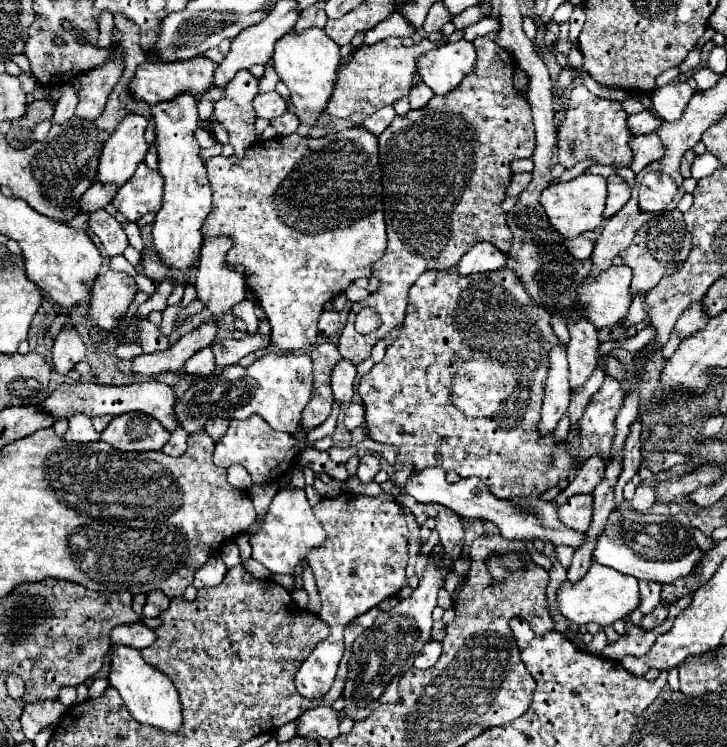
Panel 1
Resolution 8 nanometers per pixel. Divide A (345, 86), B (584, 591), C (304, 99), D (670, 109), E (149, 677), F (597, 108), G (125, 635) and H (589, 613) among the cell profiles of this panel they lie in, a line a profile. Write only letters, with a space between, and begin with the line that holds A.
A
B H
C
D
E
F
G

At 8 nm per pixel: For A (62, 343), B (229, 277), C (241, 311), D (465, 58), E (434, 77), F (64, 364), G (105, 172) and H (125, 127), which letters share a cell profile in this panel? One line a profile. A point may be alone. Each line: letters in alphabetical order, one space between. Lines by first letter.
A F
B
C
D E
G H

